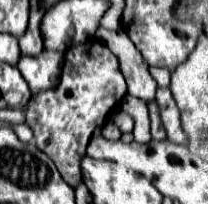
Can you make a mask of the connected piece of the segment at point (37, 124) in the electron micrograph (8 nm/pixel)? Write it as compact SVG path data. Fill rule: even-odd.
M92 40L88 44L72 46L64 56L60 84L54 90L40 92L34 96L24 108L26 124L32 128L36 146L48 154L62 174L62 178L76 188L82 182L80 160L86 154L88 140L98 124L110 114L110 110L120 104L126 96L126 82L118 68L116 56L100 44L100 40Z

